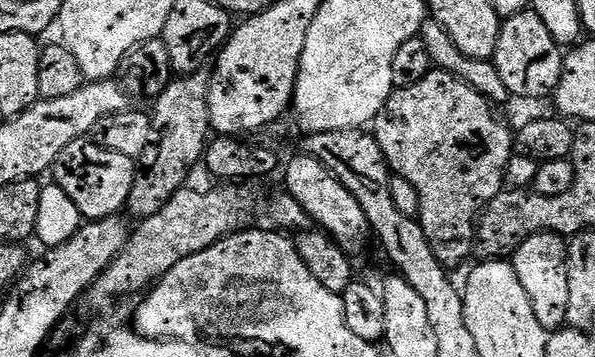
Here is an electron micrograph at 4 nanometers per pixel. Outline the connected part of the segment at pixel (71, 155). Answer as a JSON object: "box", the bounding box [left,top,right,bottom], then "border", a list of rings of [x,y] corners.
{"box":[50,138,138,221],"border":[[[91,138],[75,139],[56,158],[50,168],[55,186],[60,187],[78,205],[85,220],[95,221],[121,214],[127,208],[130,189],[138,174],[137,164],[122,153],[98,146]]]}

